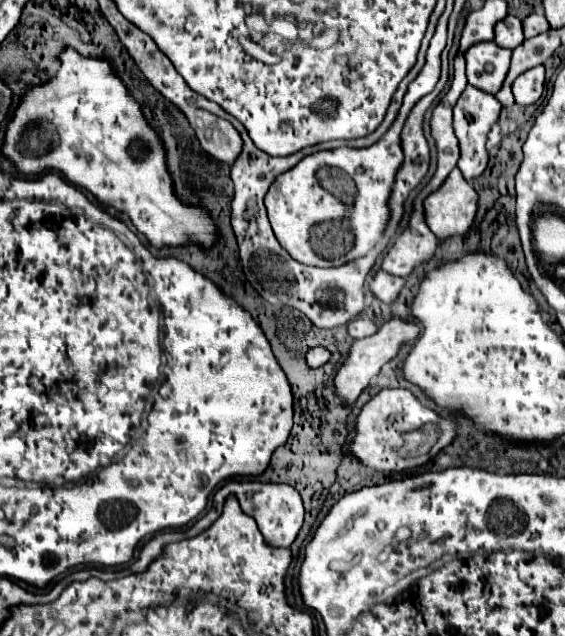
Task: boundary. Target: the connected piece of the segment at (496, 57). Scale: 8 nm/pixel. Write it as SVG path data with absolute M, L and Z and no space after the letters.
M480 42L464 54L468 82L488 94L496 94L508 74L512 50L496 46L496 42Z

